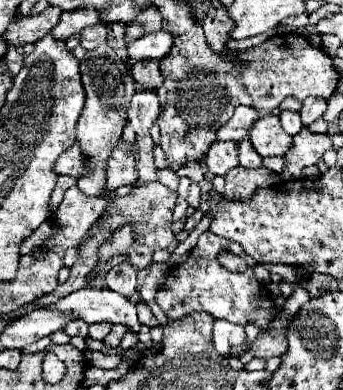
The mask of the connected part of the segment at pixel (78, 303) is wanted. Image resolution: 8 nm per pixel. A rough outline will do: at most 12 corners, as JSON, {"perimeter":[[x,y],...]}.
{"perimeter":[[84,287],[54,307],[88,325],[140,329],[134,303],[112,289]]}

